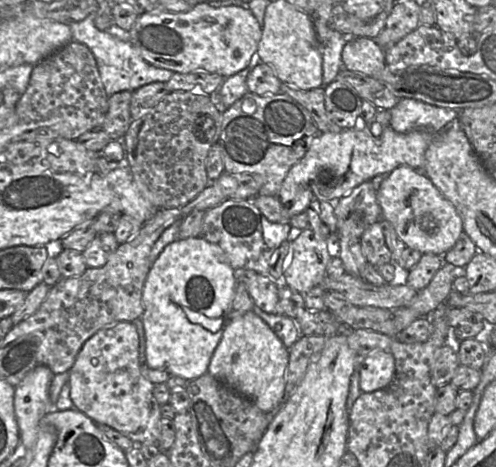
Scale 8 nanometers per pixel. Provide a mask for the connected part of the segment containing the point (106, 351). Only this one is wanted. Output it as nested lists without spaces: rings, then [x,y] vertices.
[[[118,322],[108,327],[104,327],[93,334],[82,346],[79,353],[76,356],[75,362],[69,370],[69,385],[70,385],[70,399],[73,402],[74,407],[92,419],[95,423],[106,424],[113,428],[123,436],[131,439],[134,443],[152,443],[158,447],[159,438],[159,420],[161,418],[160,405],[154,398],[153,388],[154,384],[148,381],[140,373],[139,363],[139,337],[135,325],[132,322]]]

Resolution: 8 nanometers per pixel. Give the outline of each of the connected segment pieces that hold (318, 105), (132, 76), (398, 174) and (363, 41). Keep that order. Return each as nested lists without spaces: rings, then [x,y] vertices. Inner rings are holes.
[[[282,83],[281,92],[295,99],[309,111],[321,133],[340,130],[327,115],[323,87],[302,90],[297,86],[290,86],[286,83]]]
[[[97,12],[91,13],[82,21],[69,24],[74,41],[86,45],[93,53],[97,68],[108,96],[121,91],[134,91],[153,82],[166,83],[174,74],[173,71],[155,67],[146,62],[138,49],[129,40],[123,40],[110,31],[100,31],[95,27]]]
[[[408,165],[399,166],[387,174],[377,191],[377,200],[382,218],[393,225],[407,247],[423,254],[443,256],[464,232],[462,217],[452,203],[425,174],[419,174]]]
[[[368,37],[350,38],[343,48],[342,60],[343,69],[370,77],[378,76],[385,68],[384,51]]]

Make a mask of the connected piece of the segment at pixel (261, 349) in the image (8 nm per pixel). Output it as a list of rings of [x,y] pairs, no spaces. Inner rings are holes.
[[[253,310],[229,321],[210,359],[207,373],[236,393],[250,399],[264,413],[285,403],[285,372],[289,350]]]

